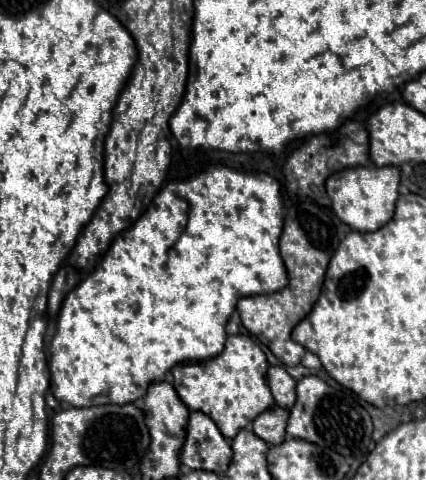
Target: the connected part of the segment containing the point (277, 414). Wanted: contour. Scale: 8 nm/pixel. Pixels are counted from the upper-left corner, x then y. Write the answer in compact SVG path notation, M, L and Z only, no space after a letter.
M272 406L254 420L254 434L268 444L280 444L286 436L286 422L290 412L280 406Z

